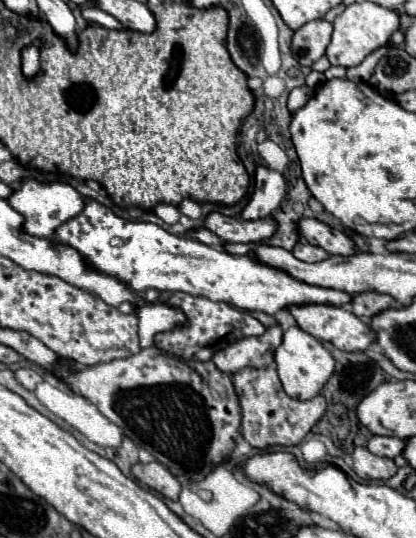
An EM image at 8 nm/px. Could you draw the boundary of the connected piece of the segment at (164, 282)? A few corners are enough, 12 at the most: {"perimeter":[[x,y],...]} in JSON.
{"perimeter":[[92,199],[58,227],[88,265],[146,289],[268,315],[342,307],[308,285]]}

